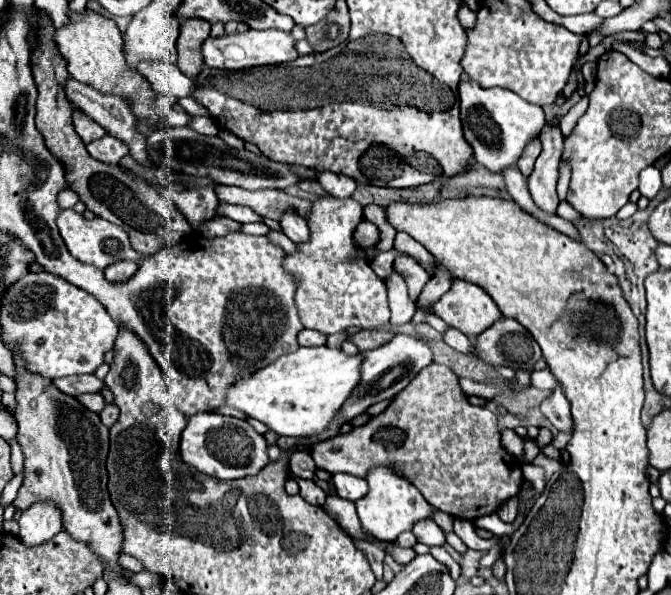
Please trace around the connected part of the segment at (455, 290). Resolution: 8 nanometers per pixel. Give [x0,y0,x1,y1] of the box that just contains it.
[433,278,501,336]

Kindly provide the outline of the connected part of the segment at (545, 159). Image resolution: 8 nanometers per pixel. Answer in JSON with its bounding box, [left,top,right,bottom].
[529,124,563,214]

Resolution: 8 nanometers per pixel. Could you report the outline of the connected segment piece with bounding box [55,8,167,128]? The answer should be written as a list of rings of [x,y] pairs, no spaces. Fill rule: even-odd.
[[[85,8],[83,12],[67,12],[67,24],[55,32],[55,42],[59,46],[59,52],[67,60],[67,70],[69,74],[83,84],[93,86],[95,90],[103,94],[121,94],[129,96],[131,100],[131,110],[135,118],[147,120],[153,128],[165,128],[165,124],[159,124],[161,118],[167,114],[167,108],[159,108],[155,104],[155,92],[147,84],[147,80],[139,72],[131,72],[125,66],[125,56],[123,56],[123,40],[121,40],[121,30],[119,26],[111,20],[105,18],[99,12],[93,12]]]

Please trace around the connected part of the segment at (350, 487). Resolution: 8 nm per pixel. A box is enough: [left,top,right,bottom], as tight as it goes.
[333,474,367,502]

